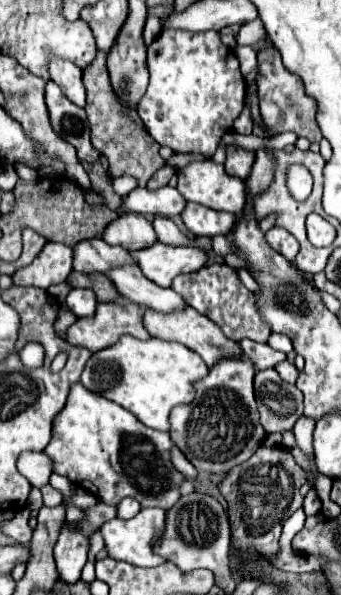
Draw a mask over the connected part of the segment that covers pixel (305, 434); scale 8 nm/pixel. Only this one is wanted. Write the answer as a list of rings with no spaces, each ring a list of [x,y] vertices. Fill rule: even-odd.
[[[302,416],[298,422],[296,422],[296,426],[294,426],[294,436],[296,436],[296,446],[312,460],[312,432],[314,432],[314,424],[316,422],[312,422],[312,420],[308,420],[306,416]]]

